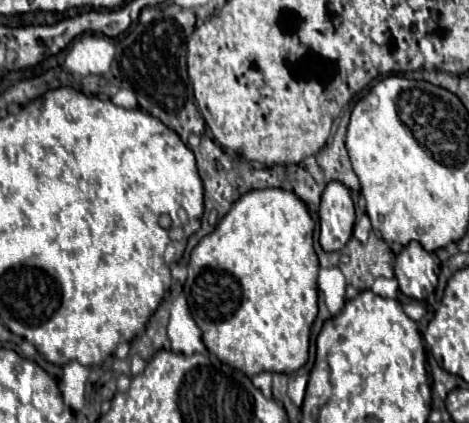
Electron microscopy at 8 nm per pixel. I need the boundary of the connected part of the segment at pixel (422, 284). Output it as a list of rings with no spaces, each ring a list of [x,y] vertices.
[[[418,241],[408,243],[394,263],[394,277],[400,285],[400,291],[406,297],[424,301],[438,285],[438,276],[434,269],[437,264],[432,253],[424,251]]]

